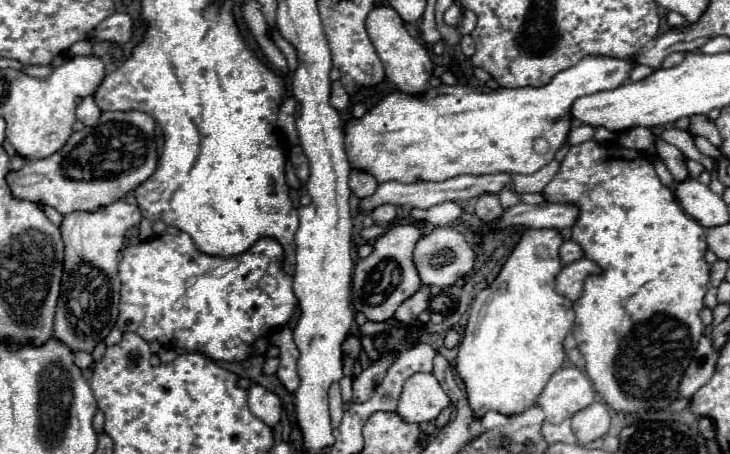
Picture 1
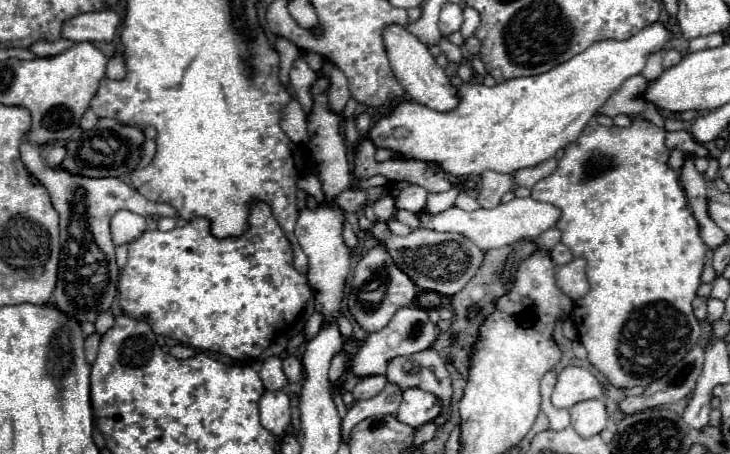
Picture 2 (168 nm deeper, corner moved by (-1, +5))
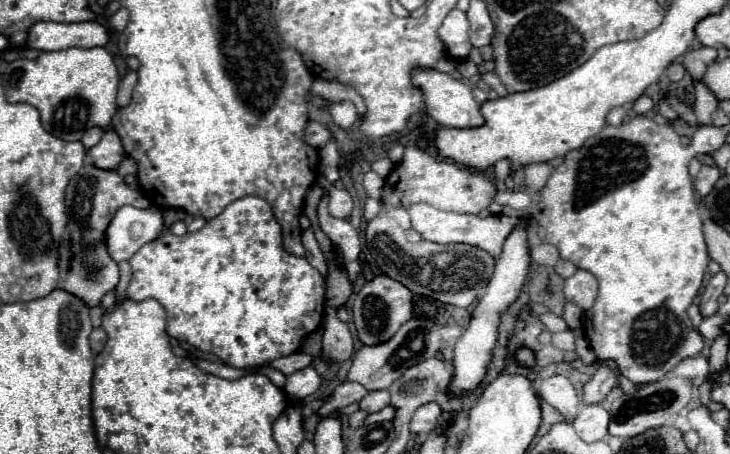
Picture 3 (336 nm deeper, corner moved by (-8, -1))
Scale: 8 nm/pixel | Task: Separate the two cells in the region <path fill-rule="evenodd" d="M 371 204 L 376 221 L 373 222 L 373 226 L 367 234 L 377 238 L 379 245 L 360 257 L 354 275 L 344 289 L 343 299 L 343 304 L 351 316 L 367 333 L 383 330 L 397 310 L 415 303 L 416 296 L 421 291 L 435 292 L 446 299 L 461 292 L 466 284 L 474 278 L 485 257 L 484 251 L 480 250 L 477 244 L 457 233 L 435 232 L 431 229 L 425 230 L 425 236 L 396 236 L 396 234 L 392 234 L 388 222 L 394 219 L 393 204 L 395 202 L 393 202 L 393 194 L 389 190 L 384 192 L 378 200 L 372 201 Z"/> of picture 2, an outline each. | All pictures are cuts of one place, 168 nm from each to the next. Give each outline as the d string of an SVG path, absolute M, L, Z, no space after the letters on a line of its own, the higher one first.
M388 190L371 204L376 221L373 222L373 226L367 234L377 238L378 244L384 246L395 266L405 272L422 291L435 292L443 298L449 299L461 292L466 284L474 278L484 261L485 253L472 240L461 234L435 232L433 229L425 230L425 236L396 236L396 234L392 234L388 225L388 222L394 219L393 194Z
M377 245L360 257L354 275L344 289L343 304L357 324L367 333L383 330L397 310L415 303L422 289L411 278L395 266L383 245Z

